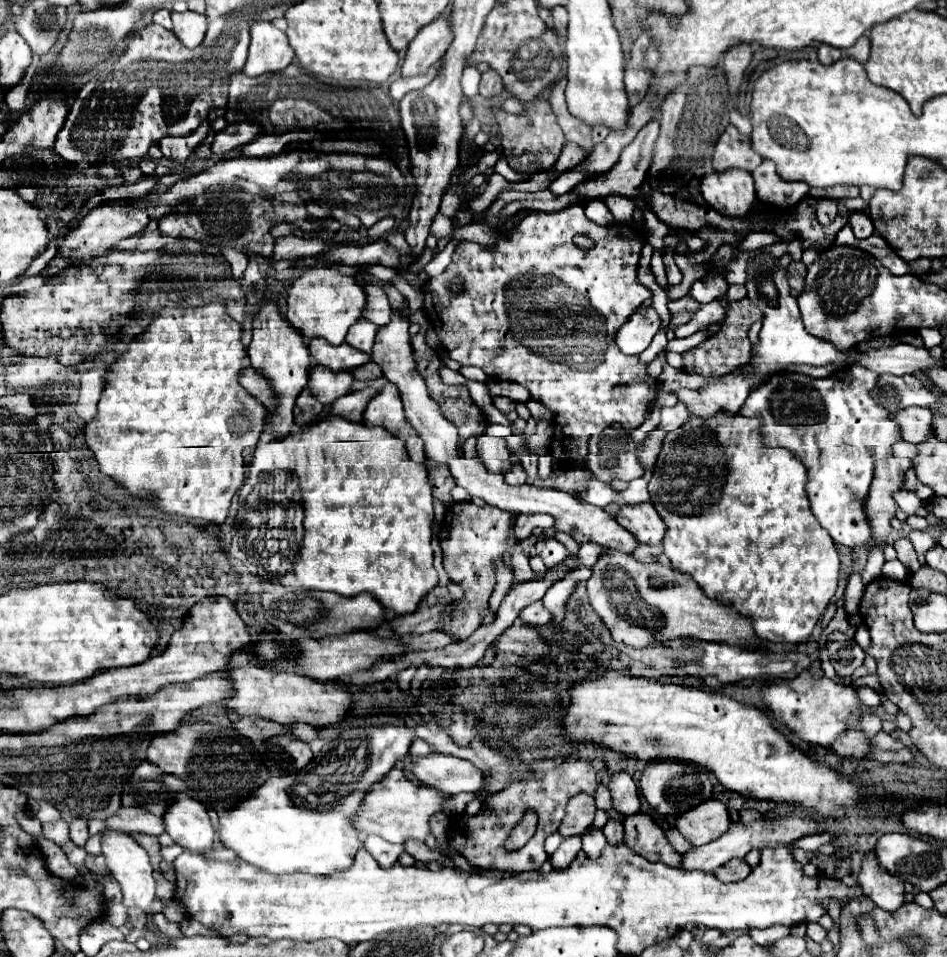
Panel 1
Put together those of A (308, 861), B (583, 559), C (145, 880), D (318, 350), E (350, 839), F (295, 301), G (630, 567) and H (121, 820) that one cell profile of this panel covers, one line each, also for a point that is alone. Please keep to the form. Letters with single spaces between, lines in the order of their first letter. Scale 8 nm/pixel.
A E
B
C
D
F
G
H

